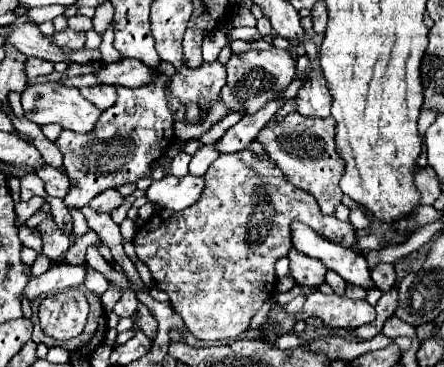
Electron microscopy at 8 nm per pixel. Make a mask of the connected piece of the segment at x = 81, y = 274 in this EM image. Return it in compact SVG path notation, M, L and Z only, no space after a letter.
M51 265L51 269L39 277L33 277L23 289L23 297L27 301L37 299L43 293L63 291L71 287L79 287L85 279L85 265Z

